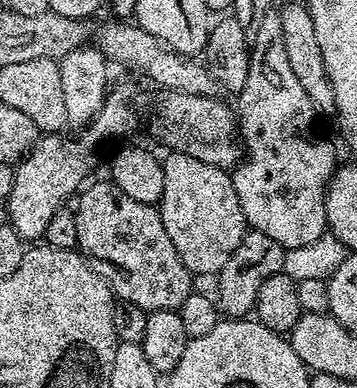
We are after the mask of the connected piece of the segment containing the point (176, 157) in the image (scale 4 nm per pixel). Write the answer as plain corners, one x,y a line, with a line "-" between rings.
173,151
165,154
162,159
164,165
164,192
158,204
162,217
162,225
166,225
166,233
174,249
178,249
178,257
182,265
192,272
193,276
219,276
222,265
230,261
230,253
238,249
246,230
242,205
238,205
238,193
234,193
231,174
223,167
206,165
206,161
198,161
194,157
186,157
186,153

